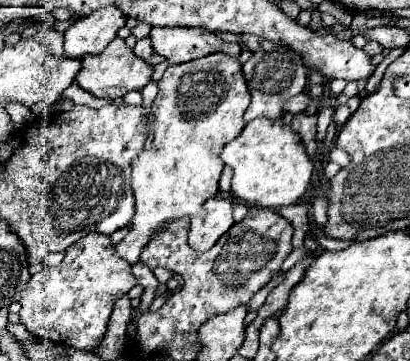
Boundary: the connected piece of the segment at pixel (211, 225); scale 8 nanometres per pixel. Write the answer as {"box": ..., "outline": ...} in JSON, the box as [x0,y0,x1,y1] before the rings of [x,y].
{"box":[189,198,233,252],"outline":[[[209,198],[203,204],[203,208],[205,208],[205,216],[191,218],[191,226],[189,226],[189,246],[197,252],[209,250],[233,224],[233,216],[231,216],[233,208],[229,200]]]}

